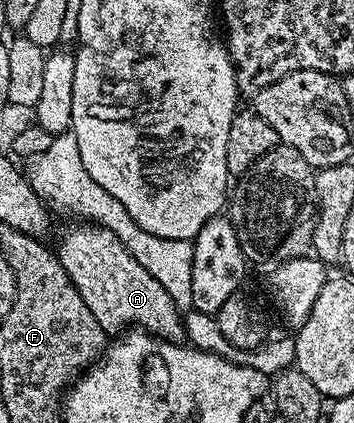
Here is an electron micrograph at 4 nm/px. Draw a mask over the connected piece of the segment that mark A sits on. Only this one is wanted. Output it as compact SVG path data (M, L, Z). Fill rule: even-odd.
M80 223L77 226L77 229L70 230L61 239L58 256L66 275L70 275L74 287L78 287L78 295L82 295L82 303L90 307L94 319L98 319L105 334L116 335L125 327L135 327L137 330L153 333L163 341L183 342L185 329L182 310L174 303L174 299L170 299L170 295L166 295L166 287L162 287L162 283L158 283L158 279L154 279L154 275L150 275L150 271L146 271L146 267L142 267L142 263L138 263L134 255L130 255L130 251L118 239L118 235L114 235L114 231L91 223Z

